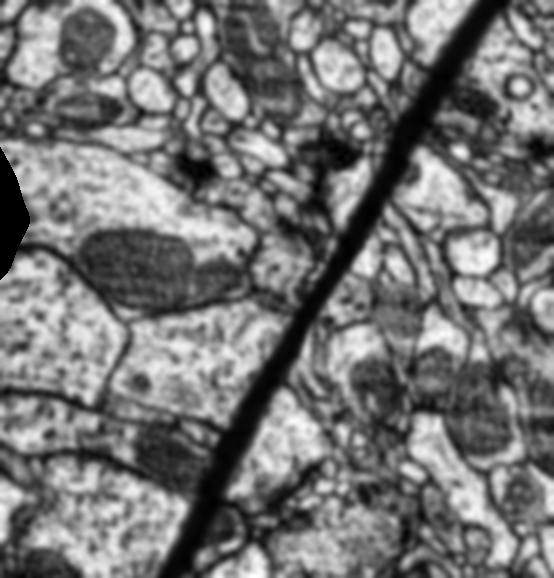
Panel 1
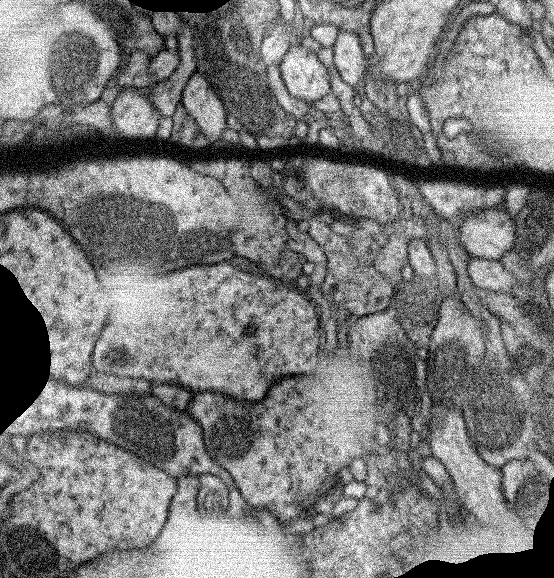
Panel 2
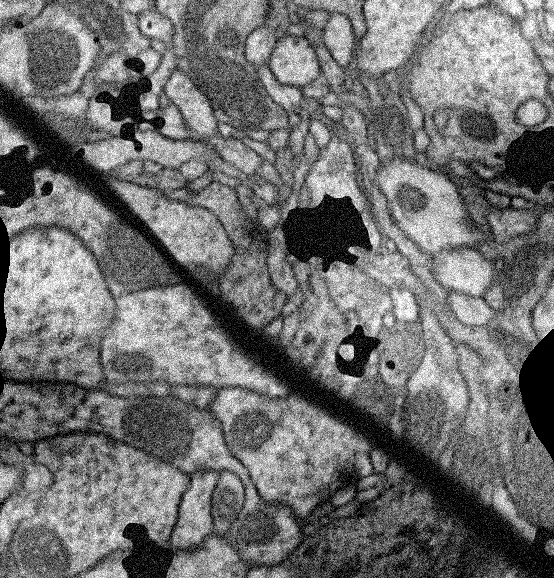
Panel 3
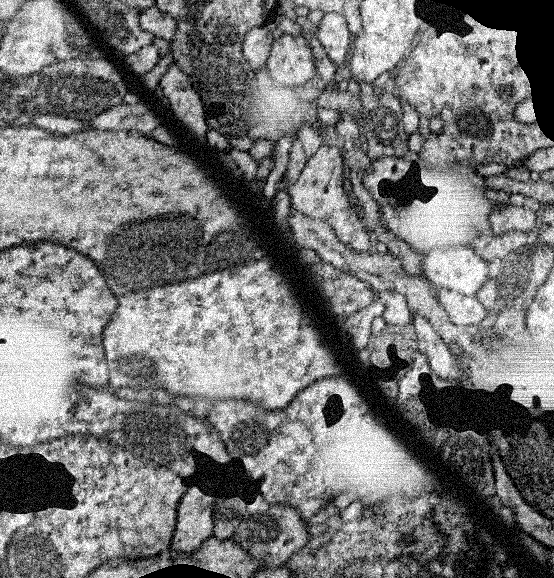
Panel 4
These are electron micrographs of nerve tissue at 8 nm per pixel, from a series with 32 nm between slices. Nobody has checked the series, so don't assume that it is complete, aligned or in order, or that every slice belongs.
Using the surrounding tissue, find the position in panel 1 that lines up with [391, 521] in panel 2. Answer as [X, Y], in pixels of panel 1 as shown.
[363, 517]

